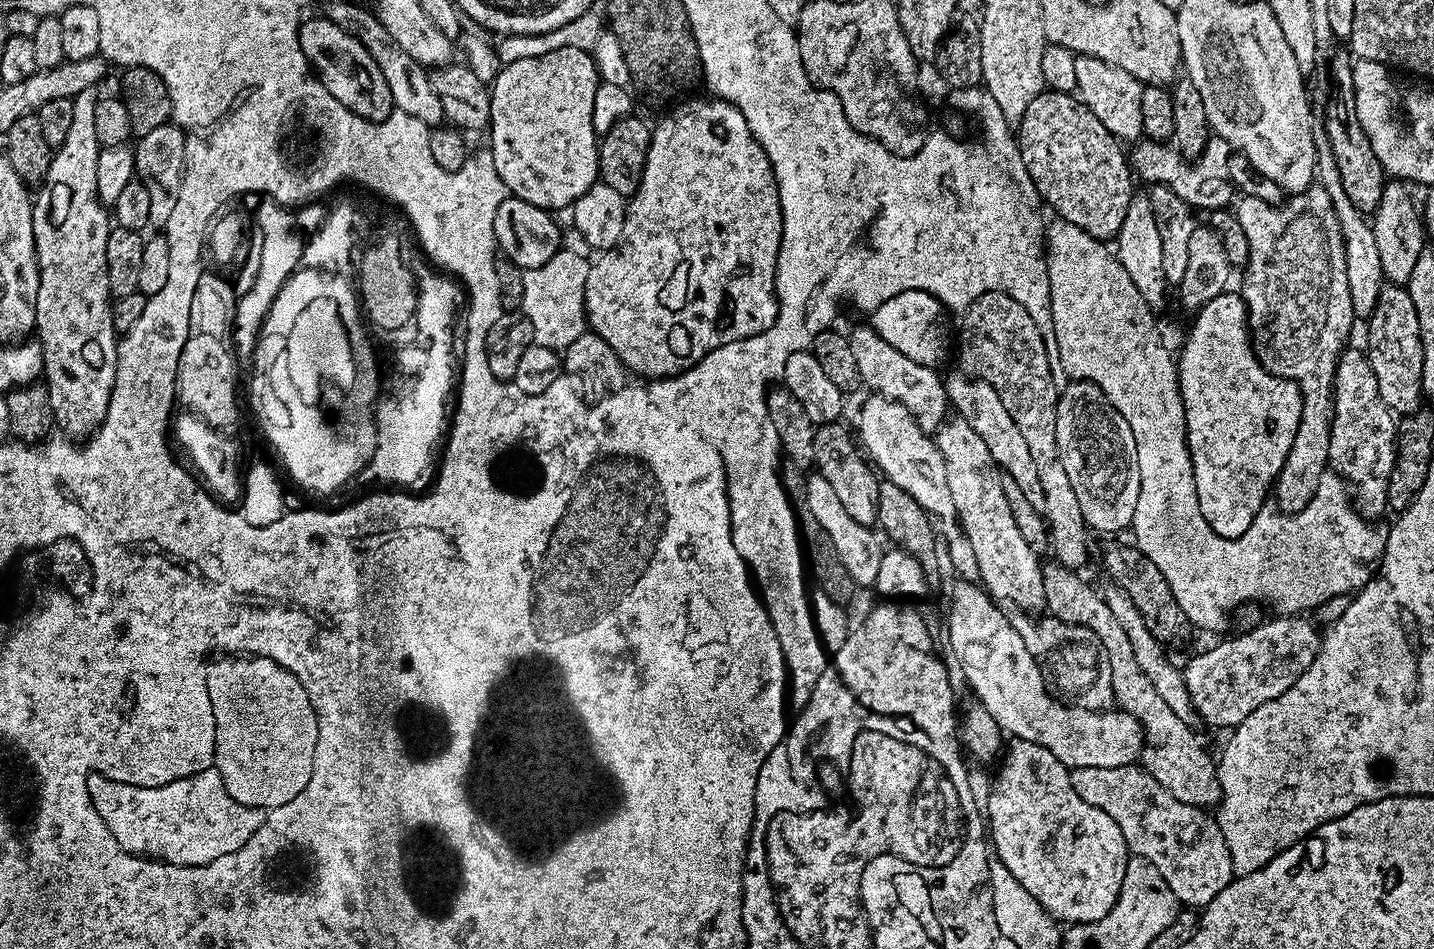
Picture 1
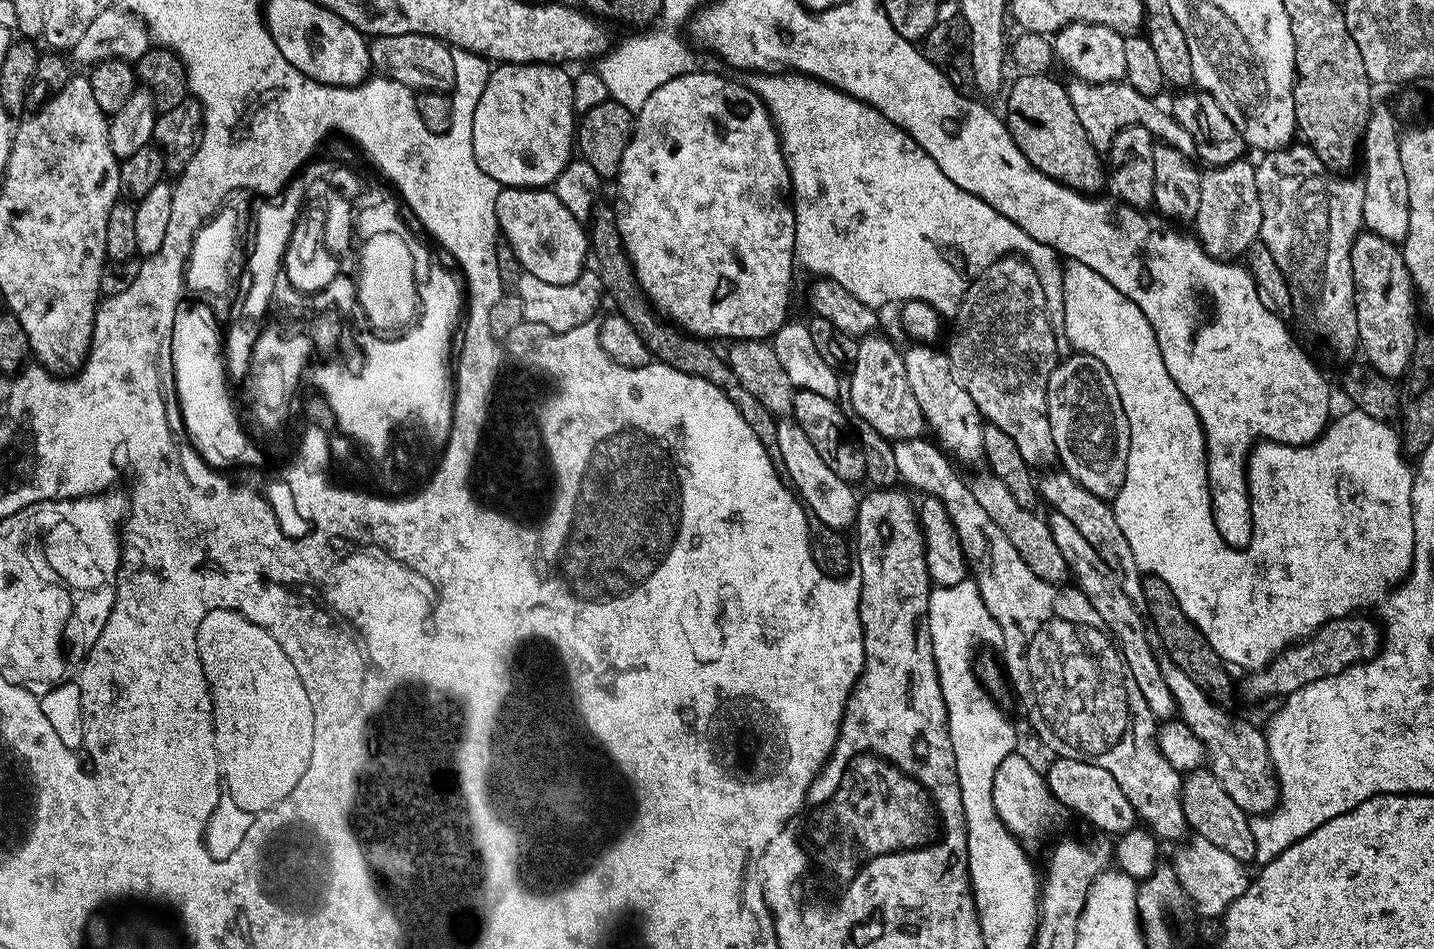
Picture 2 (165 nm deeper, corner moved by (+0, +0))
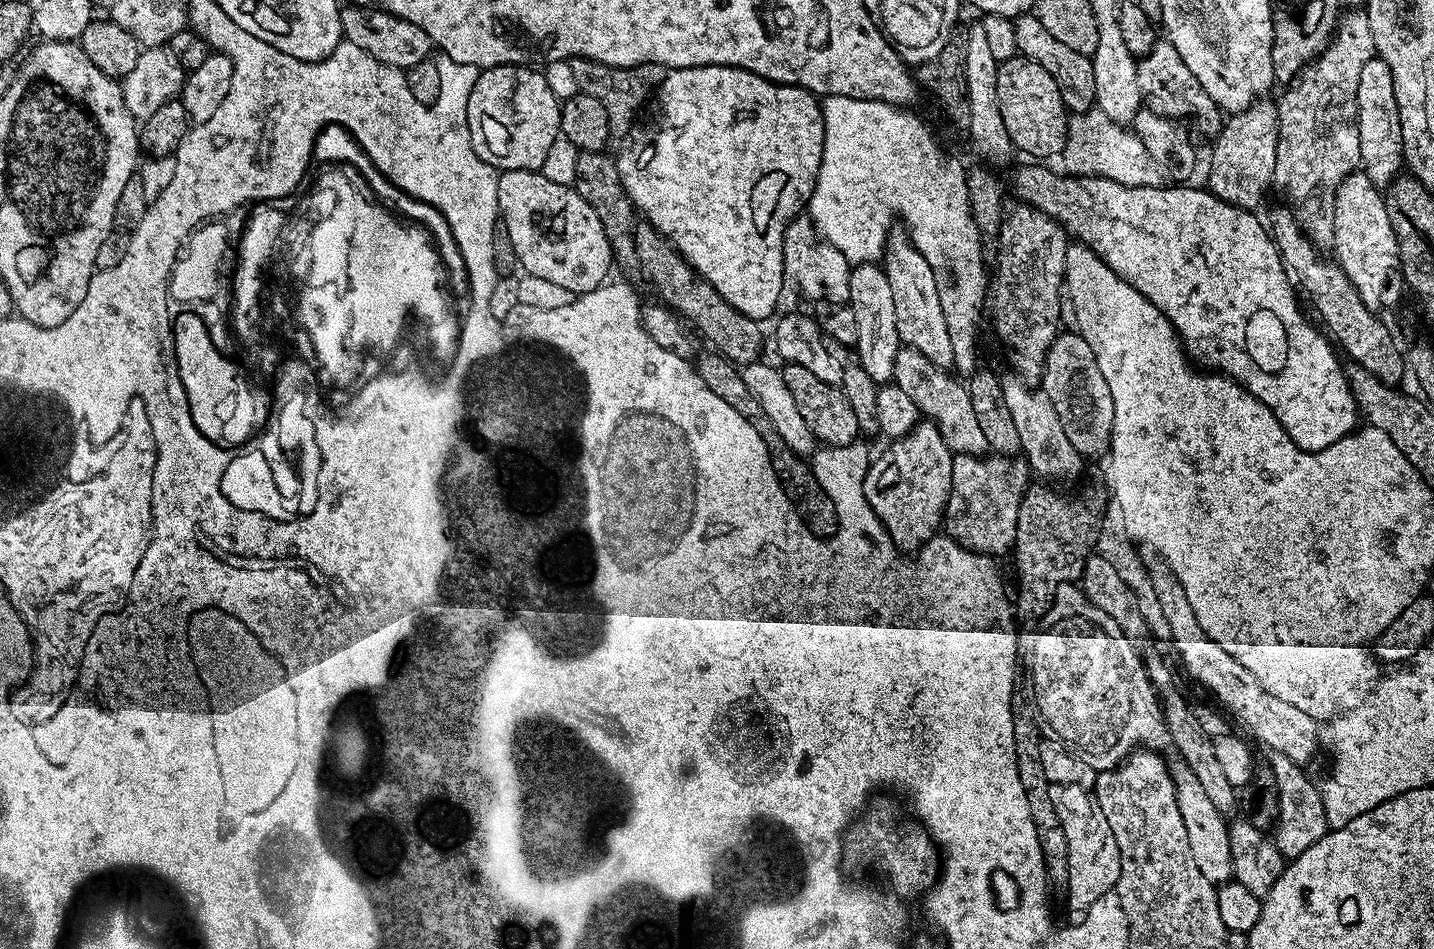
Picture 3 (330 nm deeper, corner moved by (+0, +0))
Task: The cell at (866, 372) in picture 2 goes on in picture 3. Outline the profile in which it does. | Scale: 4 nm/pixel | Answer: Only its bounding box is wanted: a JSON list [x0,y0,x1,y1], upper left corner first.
[846,261,902,383]

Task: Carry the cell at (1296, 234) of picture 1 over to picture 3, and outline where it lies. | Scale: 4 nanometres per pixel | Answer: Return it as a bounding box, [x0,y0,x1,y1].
[1273,11,1376,246]

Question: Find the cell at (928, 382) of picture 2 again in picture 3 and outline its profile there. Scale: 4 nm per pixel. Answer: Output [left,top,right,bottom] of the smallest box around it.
[882,227,954,369]

